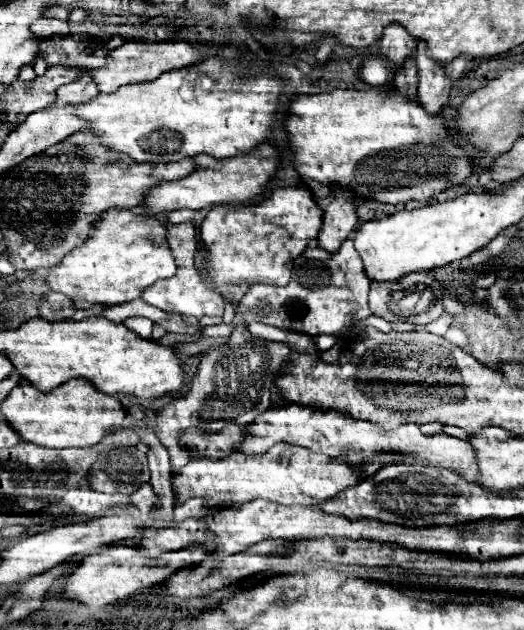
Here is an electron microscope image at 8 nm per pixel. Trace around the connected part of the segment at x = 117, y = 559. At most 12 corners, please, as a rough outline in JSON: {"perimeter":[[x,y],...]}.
{"perimeter":[[200,544],[156,558],[109,545],[83,559],[65,597],[103,607],[202,562]]}

